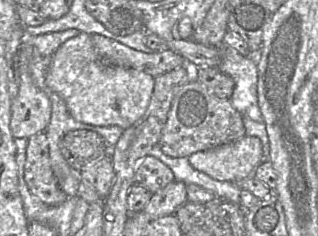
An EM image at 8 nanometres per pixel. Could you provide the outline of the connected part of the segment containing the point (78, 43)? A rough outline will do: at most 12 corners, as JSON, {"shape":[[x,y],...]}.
{"shape":[[80,32],[45,83],[77,121],[126,129],[155,77],[101,62]]}

